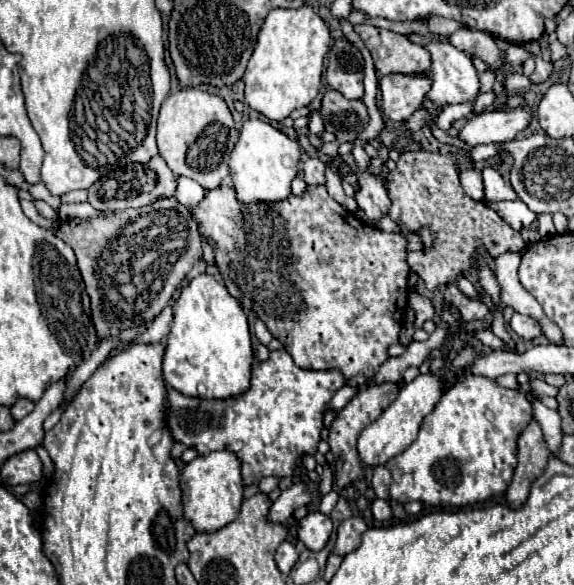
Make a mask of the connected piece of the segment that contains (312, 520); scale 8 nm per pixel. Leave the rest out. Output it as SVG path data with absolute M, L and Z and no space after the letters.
M309 512L297 530L299 540L313 552L319 552L325 548L329 536L331 536L331 520L329 516L321 514L321 512Z

